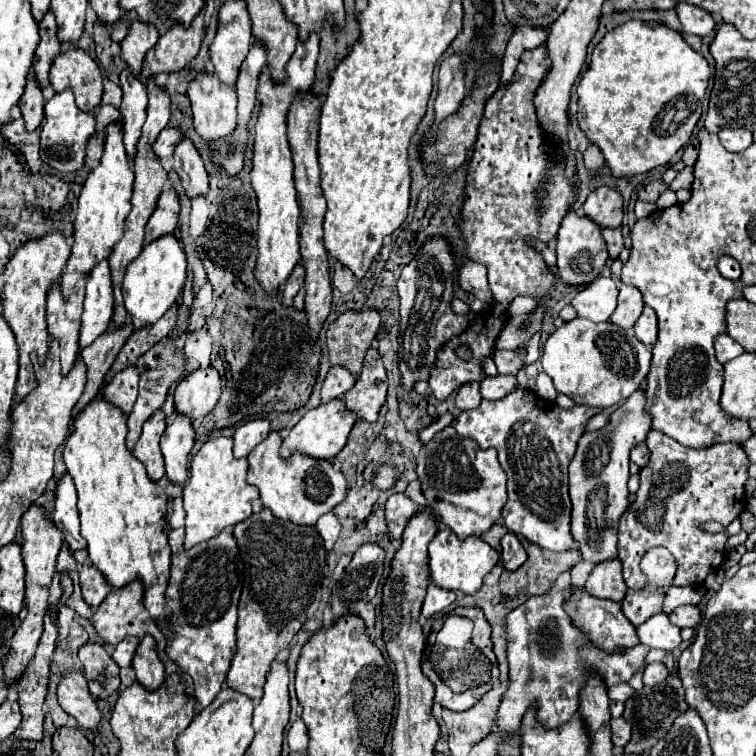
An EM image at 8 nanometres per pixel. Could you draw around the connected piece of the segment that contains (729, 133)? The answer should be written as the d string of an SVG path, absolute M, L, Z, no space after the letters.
M722 128L718 138L730 152L742 152L752 144L752 132L748 128Z

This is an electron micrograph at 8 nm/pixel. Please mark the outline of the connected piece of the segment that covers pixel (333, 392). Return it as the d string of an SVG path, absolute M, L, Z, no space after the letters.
M332 366L322 384L322 402L342 398L342 394L348 392L348 388L354 384L354 380L356 380L356 376L352 372L346 372L346 368Z

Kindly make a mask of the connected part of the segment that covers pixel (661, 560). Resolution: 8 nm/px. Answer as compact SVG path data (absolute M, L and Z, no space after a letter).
M652 548L642 558L640 568L648 580L646 588L642 592L628 592L622 600L622 612L634 626L662 612L666 592L674 582L676 564L666 548Z

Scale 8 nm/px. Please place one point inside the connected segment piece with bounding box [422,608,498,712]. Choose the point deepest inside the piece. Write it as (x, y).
(462, 677)

